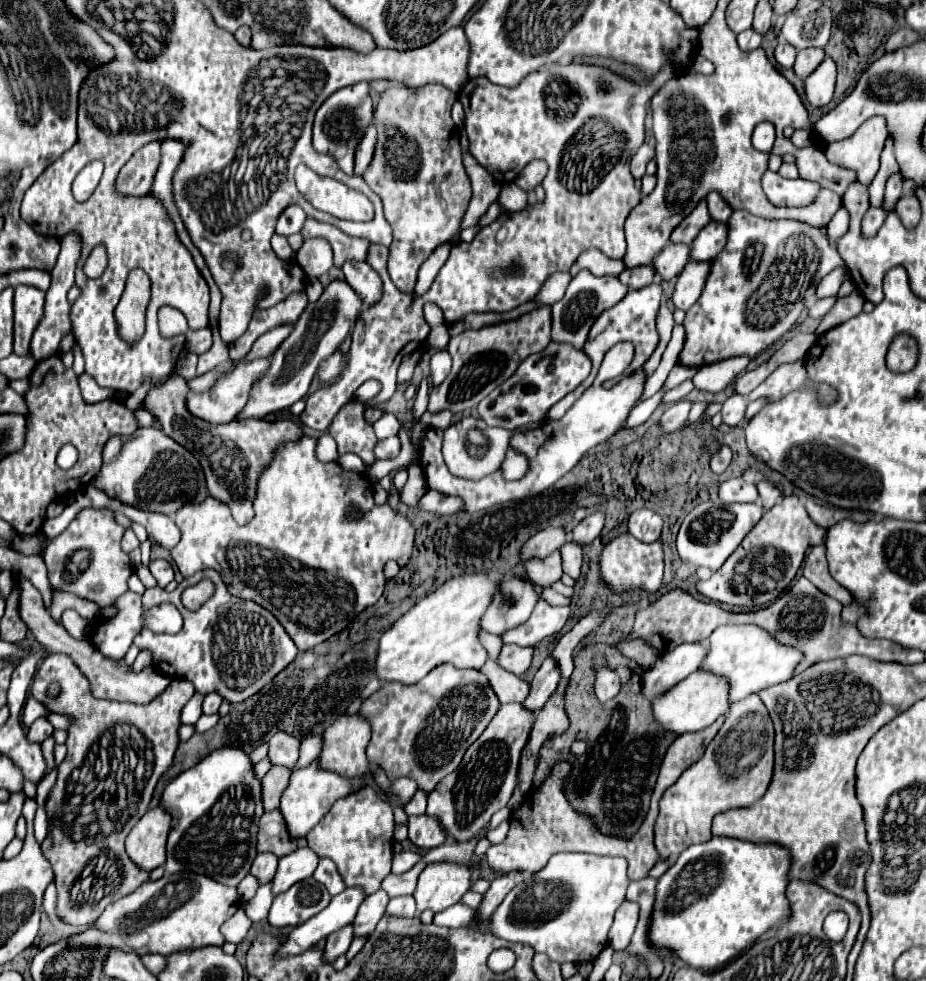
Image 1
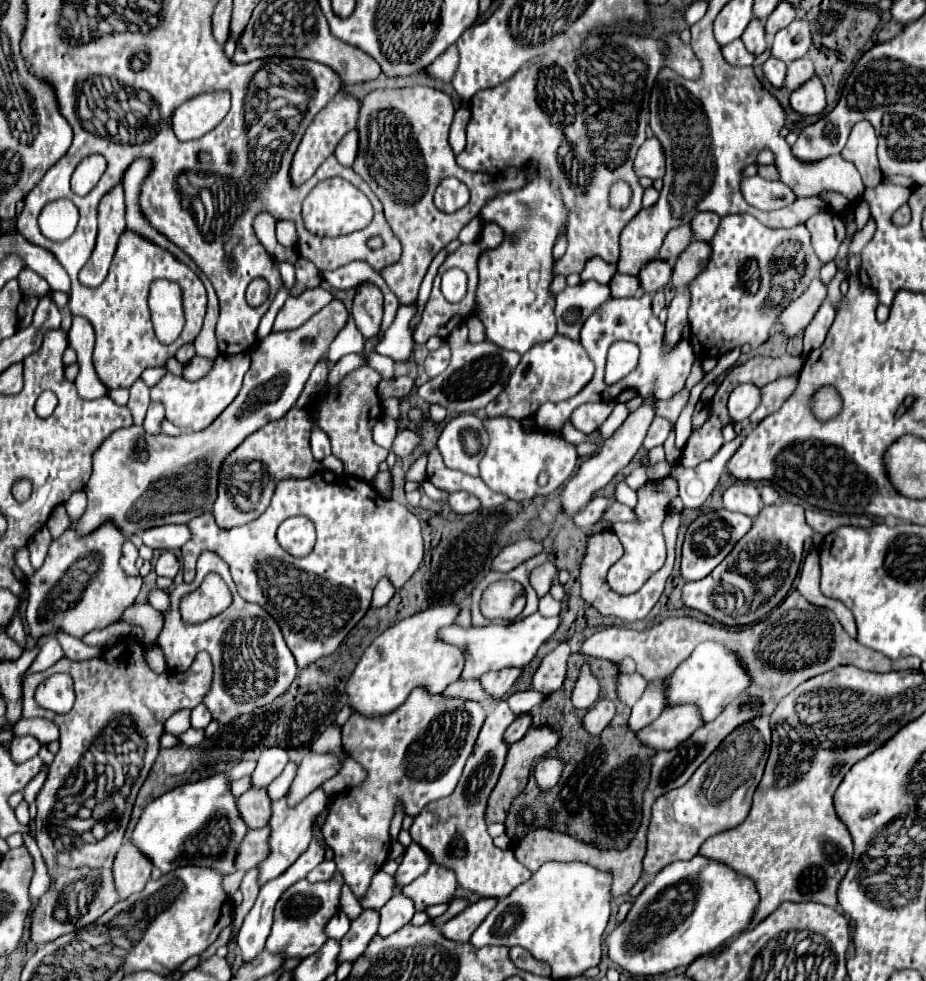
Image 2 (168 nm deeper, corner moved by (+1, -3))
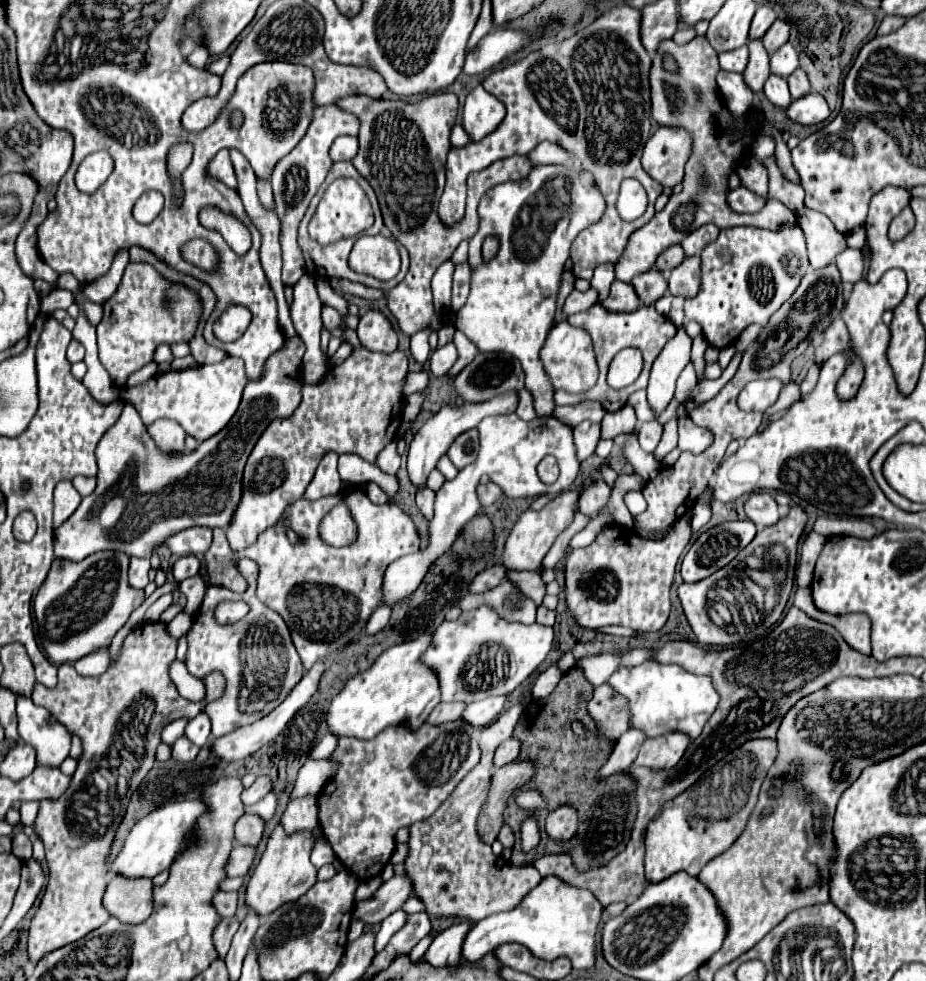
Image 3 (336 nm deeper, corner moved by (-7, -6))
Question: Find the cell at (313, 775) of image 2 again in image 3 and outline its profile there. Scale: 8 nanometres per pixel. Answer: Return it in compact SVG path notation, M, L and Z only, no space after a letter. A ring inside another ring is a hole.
M307 794L303 798L295 798L287 804L287 810L283 812L281 824L285 832L297 832L297 830L315 830L317 828L317 794Z

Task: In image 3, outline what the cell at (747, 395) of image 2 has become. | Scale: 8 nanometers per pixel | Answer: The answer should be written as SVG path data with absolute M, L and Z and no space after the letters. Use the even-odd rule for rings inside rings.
M771 378L771 380L753 380L749 382L741 394L739 394L739 406L745 412L765 412L769 406L775 404L777 396L781 390L781 382Z

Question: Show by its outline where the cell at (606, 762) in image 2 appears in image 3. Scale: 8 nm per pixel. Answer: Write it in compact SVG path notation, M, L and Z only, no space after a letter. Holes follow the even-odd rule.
M571 668L555 688L555 692L547 700L535 700L521 716L513 736L523 742L521 746L521 760L533 760L535 762L535 776L527 787L519 789L537 790L545 802L547 808L539 814L539 828L541 833L541 844L529 852L524 858L521 849L520 829L525 819L525 811L517 806L516 797L518 793L513 793L509 798L503 818L514 831L517 844L512 848L512 856L509 860L513 866L528 865L543 856L543 854L555 854L555 852L567 852L571 854L575 866L579 870L589 870L595 866L603 866L609 860L613 860L617 854L621 854L631 838L633 822L637 816L637 800L635 800L635 778L629 772L617 772L609 778L599 780L599 770L607 762L609 754L613 752L615 742L599 736L587 736L587 738L577 738L571 730L573 722L573 710L575 710L575 696L581 692L581 686L587 686L585 674L581 668ZM559 804L569 804L575 806L579 812L579 832L571 840L553 840L549 838L545 831L545 820L549 810L555 810Z

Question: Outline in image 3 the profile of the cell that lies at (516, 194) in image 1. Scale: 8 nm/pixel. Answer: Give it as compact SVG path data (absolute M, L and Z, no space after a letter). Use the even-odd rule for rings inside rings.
M555 164L535 166L531 174L521 182L505 182L501 186L493 186L493 190L489 190L479 202L481 226L477 234L469 240L469 264L473 268L471 292L465 306L457 314L455 328L461 330L469 340L473 340L481 352L509 352L521 360L525 370L525 386L533 394L535 410L539 416L551 416L555 408L553 388L549 386L549 378L543 372L539 350L545 344L549 330L553 328L563 264L569 258L569 246L573 238L583 228L597 222L603 210L605 200L593 186L591 178L575 174L571 166L555 166ZM489 234L497 234L501 238L501 246L497 256L485 264L481 258L481 244Z

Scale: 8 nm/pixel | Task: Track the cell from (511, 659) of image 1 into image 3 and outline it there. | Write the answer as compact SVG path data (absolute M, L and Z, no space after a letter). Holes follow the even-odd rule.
M503 694L503 696L485 698L485 700L481 700L481 702L473 702L473 704L469 704L469 706L465 708L465 712L463 712L461 718L463 718L465 722L477 726L477 728L481 728L481 726L485 726L485 724L491 724L491 722L499 716L499 712L503 710L505 700L507 700L507 696Z

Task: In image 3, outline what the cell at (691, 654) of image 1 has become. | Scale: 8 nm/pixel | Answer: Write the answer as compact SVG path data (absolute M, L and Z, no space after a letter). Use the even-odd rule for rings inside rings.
M629 728L629 730L617 740L615 750L613 750L613 754L609 756L607 764L601 768L601 774L599 774L599 776L605 778L605 776L611 776L611 774L615 774L615 772L619 772L619 770L627 770L627 768L635 762L637 752L639 752L639 748L641 748L643 742L645 742L645 734L639 734L639 730Z

